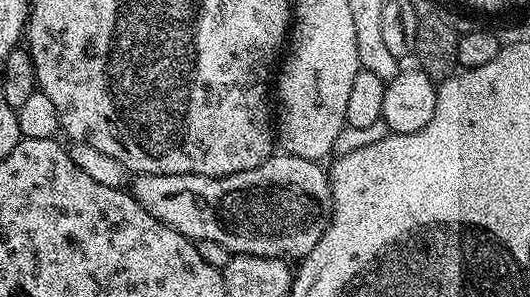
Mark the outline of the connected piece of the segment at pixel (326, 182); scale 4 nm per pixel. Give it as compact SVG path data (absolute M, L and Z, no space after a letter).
M274 153L256 165L256 169L244 169L224 177L138 173L133 176L132 194L147 213L156 217L156 221L168 225L185 239L216 241L230 252L240 255L298 261L313 249L316 241L320 241L330 217L330 180L327 172L318 167L321 166L313 159Z

